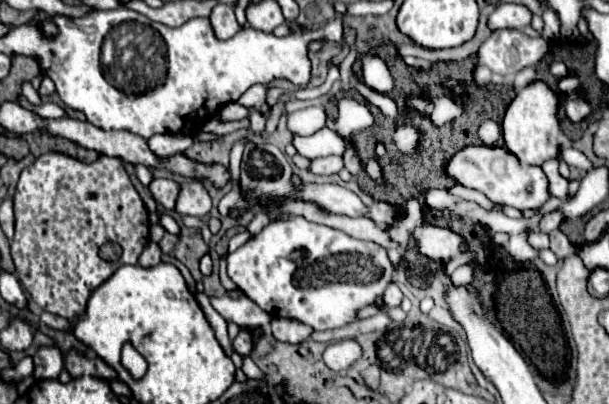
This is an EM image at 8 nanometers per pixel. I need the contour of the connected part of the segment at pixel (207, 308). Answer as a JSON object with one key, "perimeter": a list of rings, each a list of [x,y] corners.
{"perimeter":[[[198,293],[196,299],[198,299],[198,303],[200,303],[200,307],[202,307],[208,323],[212,325],[212,329],[216,333],[216,339],[220,341],[220,345],[224,347],[224,351],[230,355],[230,337],[228,337],[228,331],[226,331],[226,319],[210,305],[210,301],[208,301],[208,297],[204,293]]]}

